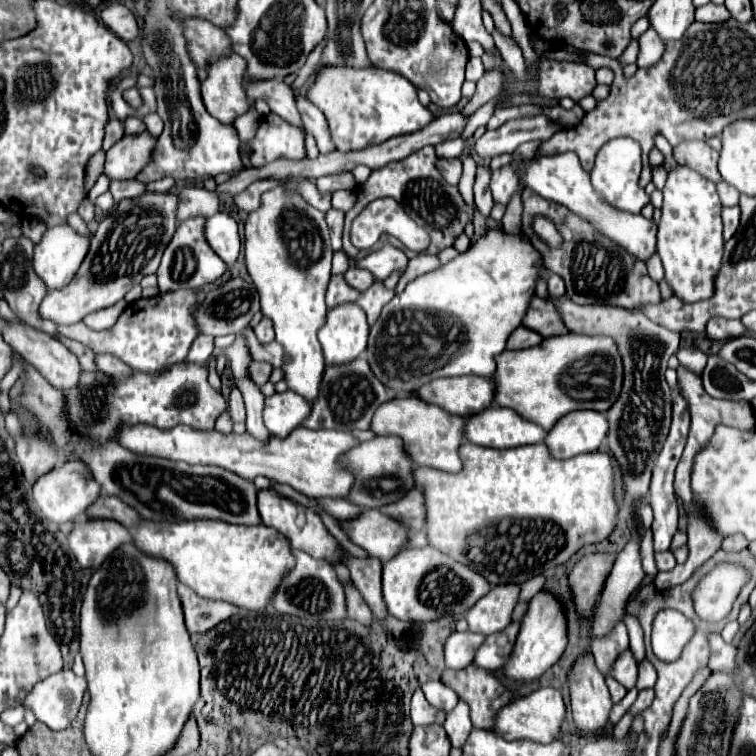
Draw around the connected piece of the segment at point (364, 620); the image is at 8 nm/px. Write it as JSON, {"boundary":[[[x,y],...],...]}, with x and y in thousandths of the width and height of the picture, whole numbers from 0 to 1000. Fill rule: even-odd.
{"boundary":[[[455,774],[458,779],[458,800],[460,800],[460,816],[479,824],[479,827],[489,827],[492,824],[492,808],[484,800],[484,795],[479,792],[479,787],[474,784],[474,779],[468,779],[466,774]]]}

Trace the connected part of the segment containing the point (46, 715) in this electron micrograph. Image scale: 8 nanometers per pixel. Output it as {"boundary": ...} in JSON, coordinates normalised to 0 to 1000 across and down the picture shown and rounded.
{"boundary":[[[85,885],[85,888],[74,890],[74,893],[61,896],[58,901],[53,901],[42,911],[42,917],[34,922],[32,933],[45,940],[48,951],[53,956],[61,956],[71,967],[79,967],[79,964],[87,964],[95,956],[95,951],[103,946],[114,911],[116,911],[116,903],[114,903],[111,896],[101,896],[95,885]]]}

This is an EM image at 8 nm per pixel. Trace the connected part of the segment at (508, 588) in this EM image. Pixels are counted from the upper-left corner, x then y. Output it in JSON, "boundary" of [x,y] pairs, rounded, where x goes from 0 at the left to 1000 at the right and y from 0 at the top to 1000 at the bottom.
{"boundary":[[[680,771],[659,774],[648,784],[643,784],[616,811],[622,835],[648,840],[672,829],[677,821],[677,808],[685,798],[685,784],[688,784],[688,774]]]}

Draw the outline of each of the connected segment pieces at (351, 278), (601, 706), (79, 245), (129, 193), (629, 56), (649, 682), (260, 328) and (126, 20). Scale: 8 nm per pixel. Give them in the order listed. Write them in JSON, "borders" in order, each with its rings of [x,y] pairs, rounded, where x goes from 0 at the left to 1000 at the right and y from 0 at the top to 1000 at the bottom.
{"borders":[[[[463,351],[463,356],[455,361],[455,366],[458,366],[460,377],[474,385],[484,385],[497,372],[497,366],[487,356],[476,356],[474,351]]],[[[770,864],[751,888],[757,943],[767,970],[791,967],[804,956],[810,938],[799,893],[791,888],[783,864]]],[[[90,295],[63,300],[56,311],[56,319],[45,329],[45,356],[53,364],[53,369],[63,377],[63,382],[82,382],[95,372],[101,358],[106,356],[114,335],[119,327],[119,313],[106,311],[101,303],[95,303]]],[[[167,237],[167,239],[148,239],[146,242],[146,255],[151,261],[151,266],[161,266],[161,263],[175,263],[175,261],[185,261],[193,253],[193,245],[180,239],[180,237]]],[[[837,52],[839,54],[835,54],[829,65],[825,67],[825,70],[820,74],[817,78],[821,86],[828,86],[833,83],[841,83],[844,70],[845,70],[845,58],[844,54]]],[[[849,874],[847,885],[844,885],[844,901],[841,901],[841,911],[857,911],[862,909],[868,901],[868,885],[862,882],[860,874]]],[[[347,422],[339,433],[336,433],[336,440],[339,440],[339,448],[352,456],[352,454],[360,454],[362,451],[362,435],[360,435],[360,425],[357,422]]],[[[156,4],[143,7],[143,9],[135,12],[132,22],[135,22],[138,33],[140,33],[153,49],[159,49],[161,54],[175,54],[175,52],[183,49],[183,30],[180,30],[177,17],[175,17],[169,9],[156,7]]]]}

